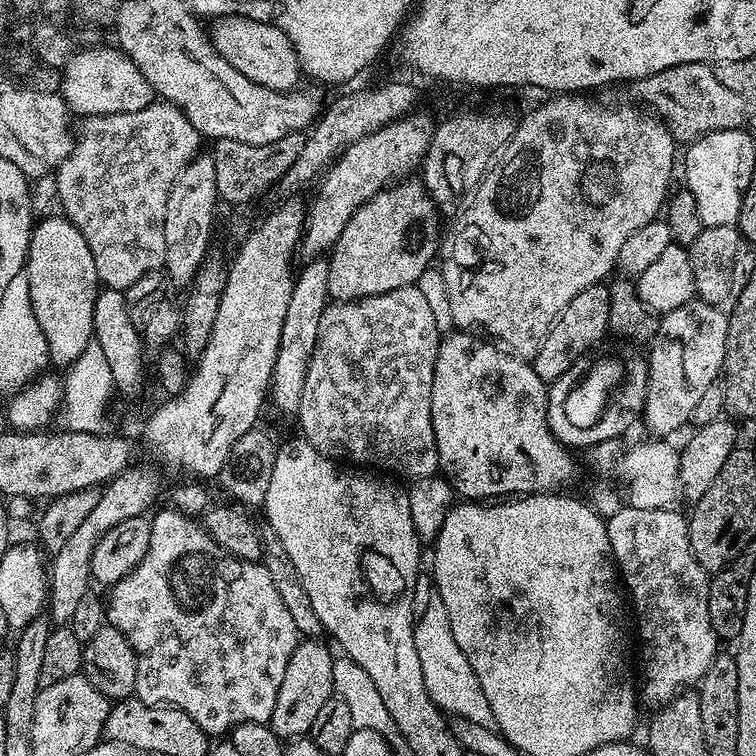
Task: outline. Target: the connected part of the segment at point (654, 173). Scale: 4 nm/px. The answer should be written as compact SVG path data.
M556 94L545 99L548 101L538 105L533 112L526 113L524 117L521 115L514 134L506 142L506 146L500 149L492 167L472 193L466 207L455 217L456 225L449 236L447 233L442 244L442 271L446 278L446 290L450 293L453 325L460 330L481 328L482 331L497 336L492 338L499 341L507 351L521 358L531 358L538 354L542 342L546 342L546 334L552 329L553 322L560 317L562 310L566 310L566 306L570 306L570 298L574 298L574 294L582 294L582 290L607 281L613 275L611 272L616 268L618 250L622 250L626 238L630 238L634 230L646 226L646 222L657 219L670 196L668 183L672 180L672 163L675 160L677 163L678 160L678 144L672 139L666 126L655 115L639 107L607 108L596 100L587 100L588 98L584 94Z

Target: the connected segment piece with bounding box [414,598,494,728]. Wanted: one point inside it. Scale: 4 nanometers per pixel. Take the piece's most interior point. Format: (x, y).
(449, 679)

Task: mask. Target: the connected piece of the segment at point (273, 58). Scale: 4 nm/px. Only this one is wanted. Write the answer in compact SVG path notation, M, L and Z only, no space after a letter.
M227 14L213 19L210 24L210 39L212 46L238 74L246 74L250 82L258 82L258 86L266 86L270 90L279 92L291 92L293 88L301 83L302 73L300 71L300 59L296 56L296 48L290 41L284 39L282 30L278 30L275 24L263 24L257 20L251 20L248 16L239 14Z

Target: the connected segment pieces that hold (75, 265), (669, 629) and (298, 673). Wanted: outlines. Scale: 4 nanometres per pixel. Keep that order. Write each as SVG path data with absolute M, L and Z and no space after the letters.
M57 214L48 216L45 220L35 221L28 247L26 275L30 282L30 306L46 338L47 359L52 364L71 366L93 343L94 302L102 285L98 278L98 270L94 266L94 254L90 254L90 246L86 246L86 238L82 238L78 226L69 222L67 216Z
M625 506L606 520L612 559L627 595L632 595L640 631L644 685L639 685L638 692L652 710L663 708L680 692L699 685L718 654L718 637L710 626L710 574L690 550L685 513L672 511L671 507L638 510Z
M304 638L296 645L294 654L290 654L290 662L286 662L286 678L282 678L282 686L278 686L278 702L274 702L274 714L270 727L281 741L291 742L297 738L304 738L311 733L314 718L318 718L318 710L326 706L328 700L334 696L334 666L332 661L334 653L316 638Z

